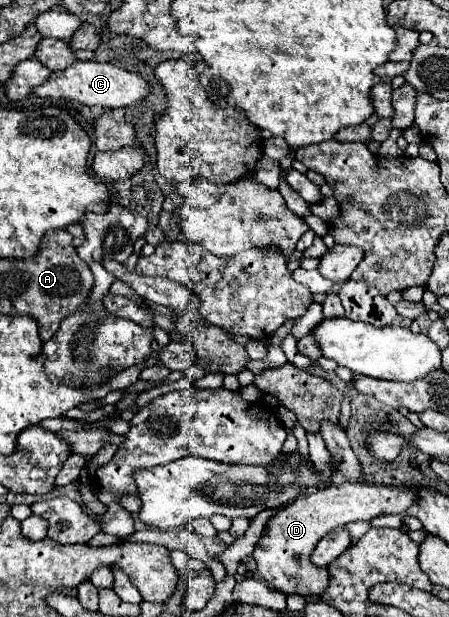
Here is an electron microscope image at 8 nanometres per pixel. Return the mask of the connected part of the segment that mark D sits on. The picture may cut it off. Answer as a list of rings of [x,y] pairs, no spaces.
[[[330,484],[324,490],[312,492],[308,496],[298,498],[290,506],[276,512],[266,530],[260,534],[260,540],[254,548],[254,560],[258,574],[266,580],[268,586],[282,594],[300,594],[300,596],[314,596],[322,594],[328,586],[328,570],[312,566],[310,554],[316,542],[330,532],[332,528],[344,526],[354,520],[366,520],[390,514],[402,514],[412,504],[416,504],[420,496],[416,490],[410,488],[394,488],[394,486],[374,486],[374,484]]]

